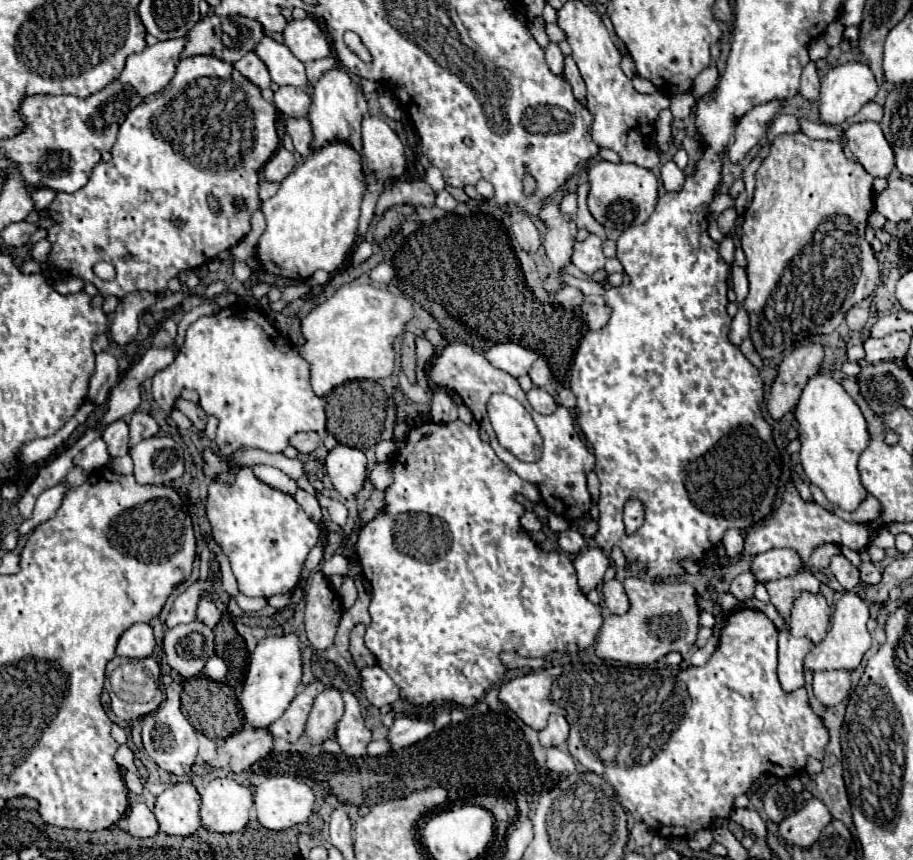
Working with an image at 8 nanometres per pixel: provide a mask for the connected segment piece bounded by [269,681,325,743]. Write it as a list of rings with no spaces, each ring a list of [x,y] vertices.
[[[313,681],[309,685],[305,685],[297,697],[291,701],[289,709],[275,721],[271,723],[271,733],[275,739],[285,739],[289,743],[295,743],[303,731],[305,731],[305,721],[307,721],[307,715],[313,707],[313,701],[315,697],[325,689],[323,683],[319,681]]]

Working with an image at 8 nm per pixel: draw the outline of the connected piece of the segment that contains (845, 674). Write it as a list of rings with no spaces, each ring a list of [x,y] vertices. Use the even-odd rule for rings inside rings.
[[[817,671],[813,677],[813,691],[823,705],[841,703],[851,689],[849,671]]]

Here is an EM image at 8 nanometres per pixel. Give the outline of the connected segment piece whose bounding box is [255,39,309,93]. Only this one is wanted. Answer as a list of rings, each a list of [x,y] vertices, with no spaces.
[[[263,39],[257,47],[255,53],[263,59],[267,65],[271,79],[277,85],[293,85],[309,93],[309,81],[305,75],[305,65],[289,51],[287,45],[277,43],[273,39]]]

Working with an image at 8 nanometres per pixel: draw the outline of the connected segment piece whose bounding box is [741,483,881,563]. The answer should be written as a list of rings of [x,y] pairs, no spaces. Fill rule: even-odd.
[[[791,483],[785,489],[781,505],[761,525],[755,525],[753,529],[747,531],[747,535],[745,535],[745,551],[743,551],[741,557],[757,555],[757,553],[763,553],[763,551],[769,551],[769,549],[777,549],[777,547],[789,547],[789,549],[795,549],[801,555],[801,559],[807,563],[811,553],[813,553],[813,549],[817,545],[821,545],[821,543],[845,545],[845,547],[849,547],[853,551],[859,551],[859,549],[867,547],[869,539],[873,537],[873,531],[881,527],[879,523],[881,521],[875,521],[875,523],[869,523],[869,525],[837,521],[837,515],[831,515],[829,511],[825,511],[815,501],[805,503],[799,497],[795,485]]]

